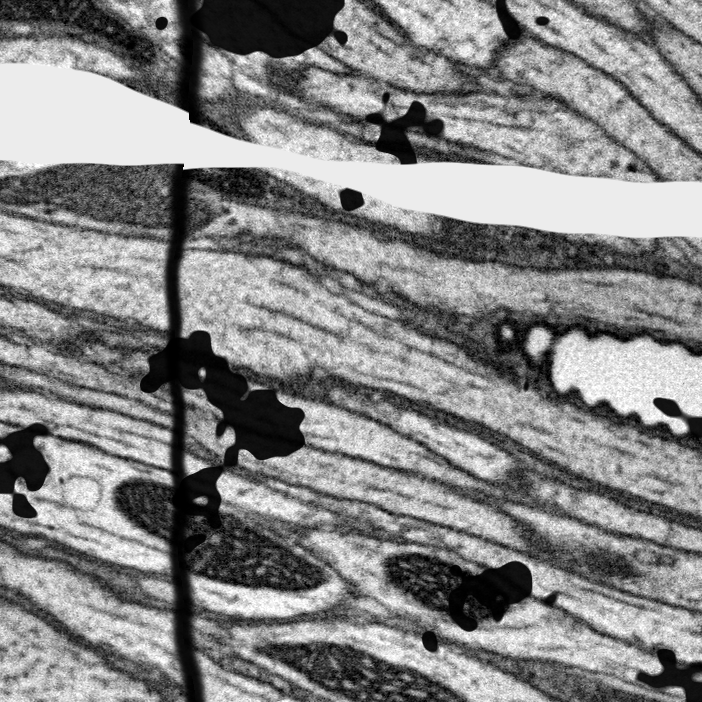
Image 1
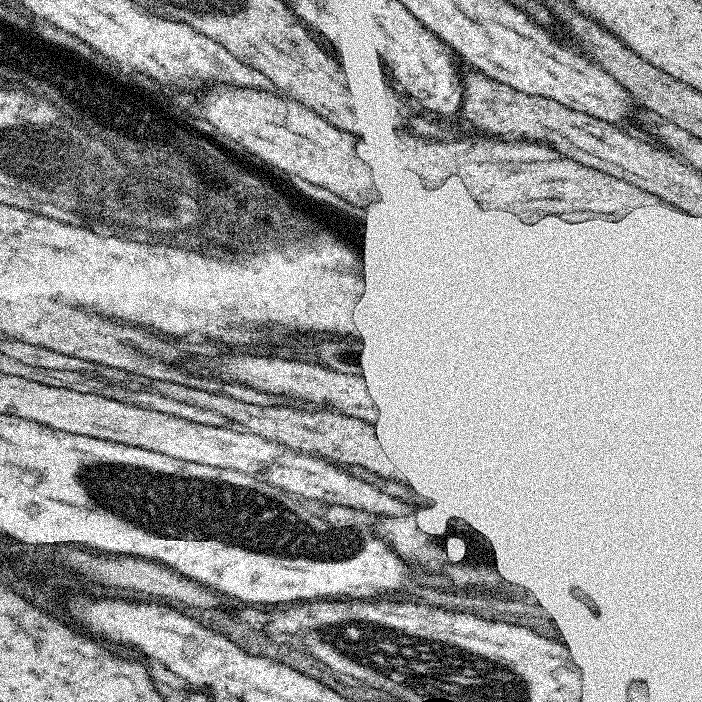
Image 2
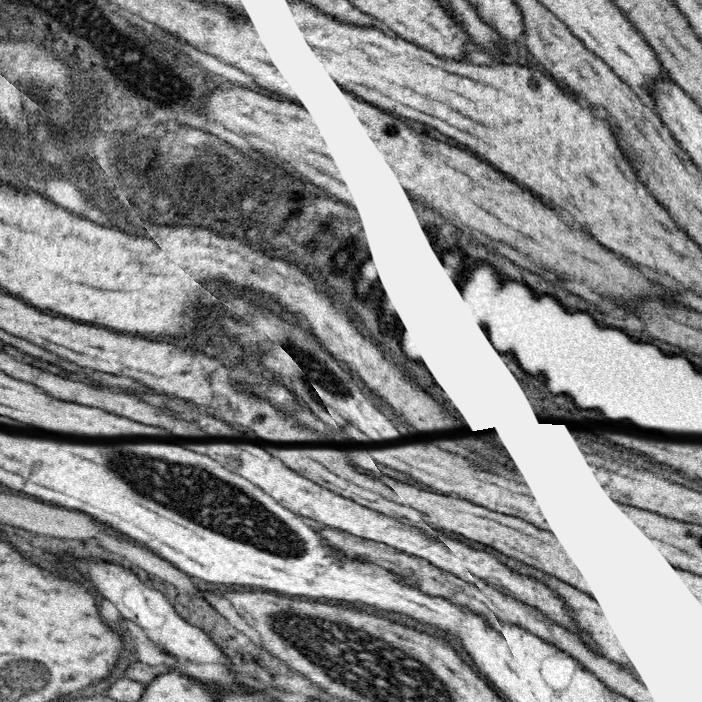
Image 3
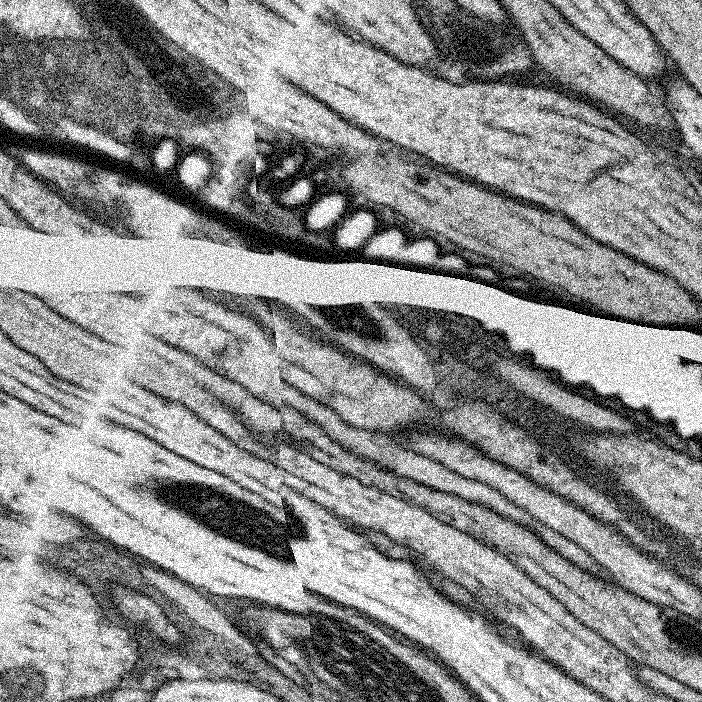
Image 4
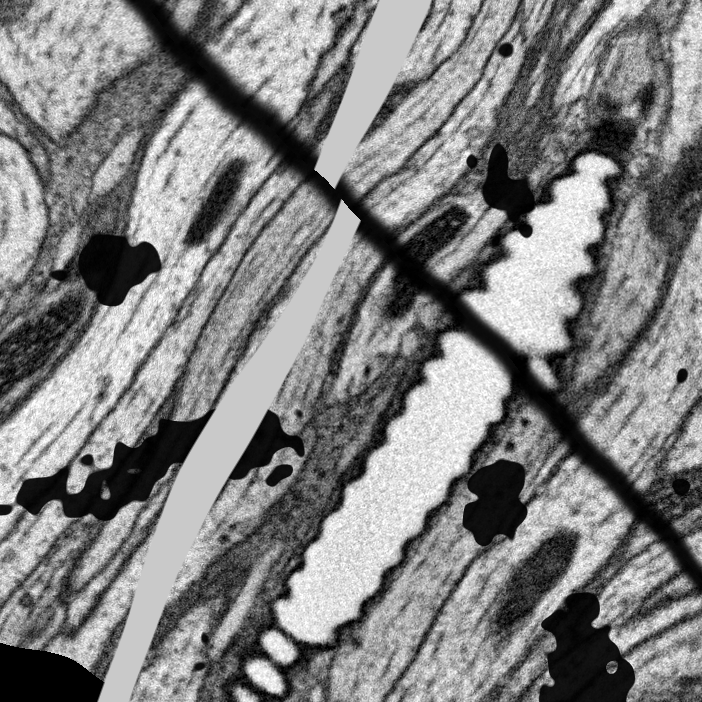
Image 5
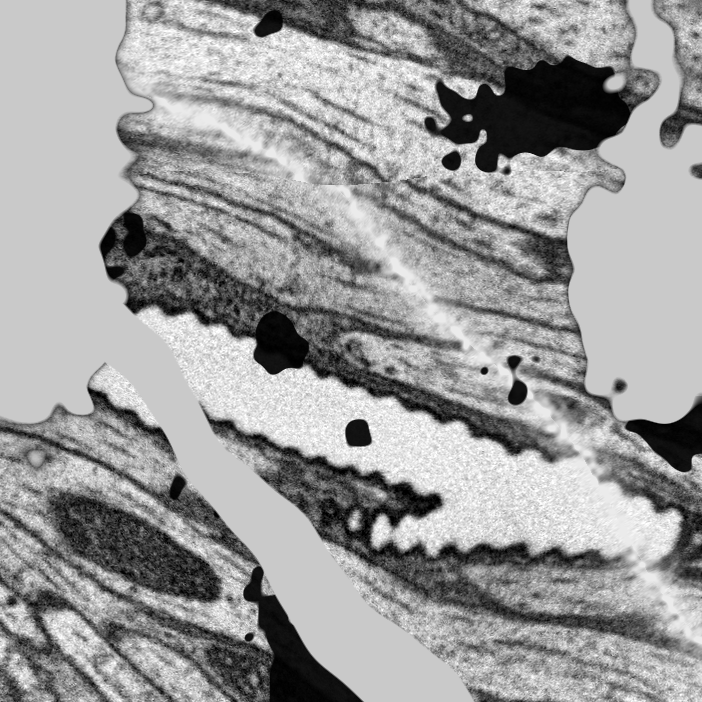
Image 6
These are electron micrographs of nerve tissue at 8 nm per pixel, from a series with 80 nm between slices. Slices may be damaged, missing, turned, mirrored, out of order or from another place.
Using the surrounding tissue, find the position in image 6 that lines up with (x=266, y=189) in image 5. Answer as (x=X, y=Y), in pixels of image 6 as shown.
(x=457, y=213)

